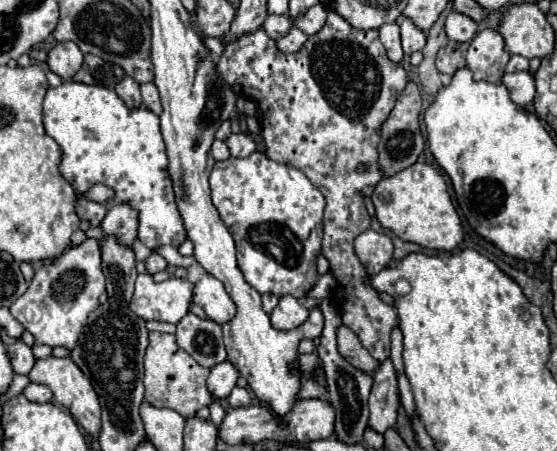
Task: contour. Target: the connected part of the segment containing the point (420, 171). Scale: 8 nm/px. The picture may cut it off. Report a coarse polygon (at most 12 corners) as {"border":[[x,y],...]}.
{"border":[[426,162],[384,178],[372,202],[406,242],[452,252],[462,220]]}

